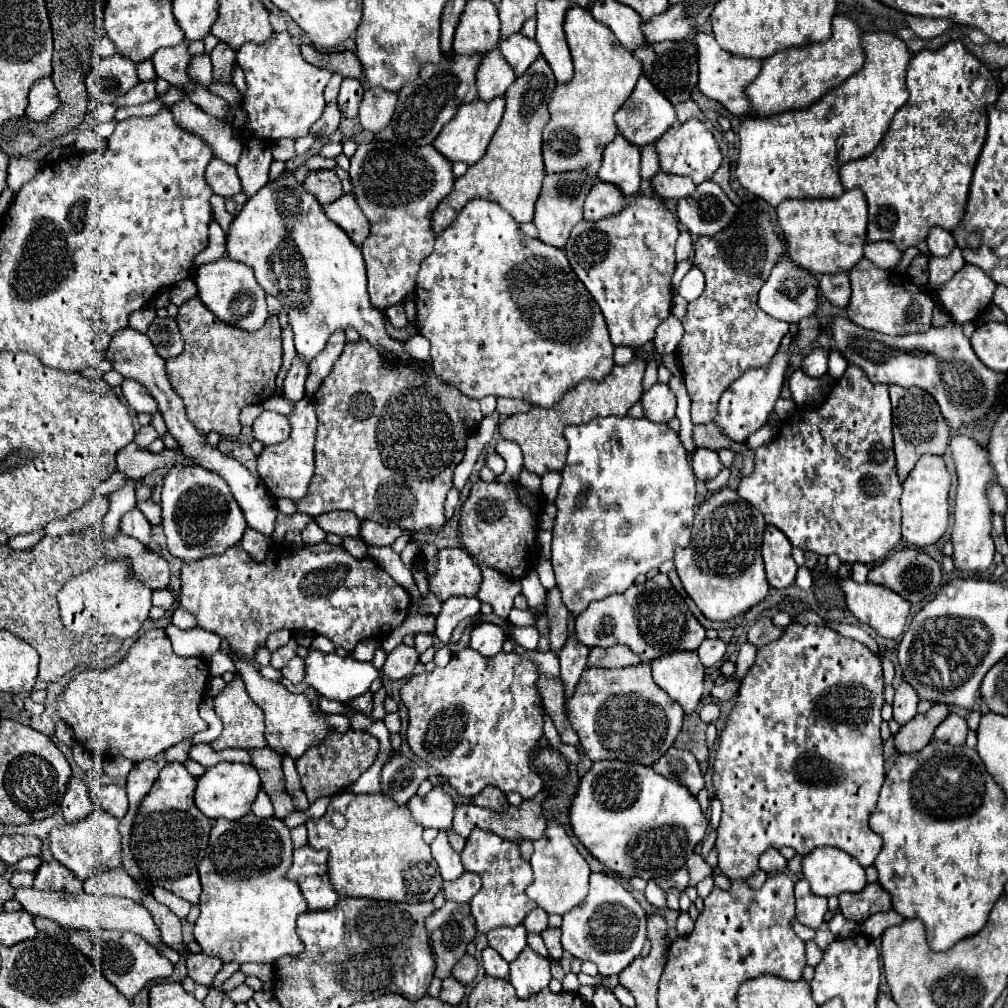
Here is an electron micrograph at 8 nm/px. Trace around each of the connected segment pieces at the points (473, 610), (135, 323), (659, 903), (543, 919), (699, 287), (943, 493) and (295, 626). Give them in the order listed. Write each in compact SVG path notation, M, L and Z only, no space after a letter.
M448 598L442 604L442 610L436 618L436 636L444 642L450 644L454 628L476 614L480 614L480 600L478 598Z
M144 306L144 308L140 308L140 310L136 310L136 312L130 314L130 326L146 332L148 324L154 320L154 316L156 316L154 306Z
M654 880L648 882L644 894L646 894L646 900L648 900L652 906L656 906L656 908L664 908L664 906L666 906L666 894L660 890L660 886L658 886Z
M534 908L534 912L524 920L524 926L528 932L540 934L542 930L548 928L548 914L542 908Z
M692 266L690 272L682 280L678 294L682 298L686 298L688 302L692 302L692 300L696 300L702 294L702 290L704 290L704 274L696 266Z
M922 456L908 478L902 482L902 538L912 546L930 546L940 540L948 528L948 492L950 472L942 456Z
M328 542L300 550L276 546L264 562L256 562L234 546L220 556L182 564L180 582L180 608L190 612L202 630L228 640L234 654L244 660L254 660L256 650L278 630L292 634L308 630L352 652L360 640L388 636L404 622L412 602L410 592L394 582L374 558L358 560L342 546Z

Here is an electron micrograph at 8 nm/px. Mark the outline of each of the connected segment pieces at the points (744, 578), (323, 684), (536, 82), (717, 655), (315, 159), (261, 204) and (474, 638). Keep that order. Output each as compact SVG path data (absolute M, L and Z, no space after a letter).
M724 488L712 494L700 508L692 526L692 544L678 548L674 556L676 572L688 596L696 602L708 620L730 620L768 596L768 580L760 556L766 522L760 510L738 496L736 490Z
M310 650L310 656L306 658L306 678L298 686L298 692L302 692L306 686L316 688L324 698L336 700L336 702L350 702L358 696L364 696L370 690L370 684L380 676L380 672L370 662L358 662L352 656L340 658L338 654L324 654Z
M538 56L520 78L516 78L516 82L506 92L504 118L494 138L490 140L486 158L482 158L478 166L470 166L462 178L456 178L452 194L448 194L440 202L438 210L434 212L432 222L434 222L436 234L440 234L442 228L450 226L450 222L456 218L460 208L472 198L484 198L484 200L496 202L518 224L532 222L534 204L540 194L542 180L546 176L544 162L542 162L542 132L548 124L546 104L552 98L554 88L556 88L554 74L542 56Z
M706 638L698 648L698 656L706 668L718 664L724 658L724 654L726 654L726 644L720 638L714 638L714 640Z
M312 156L308 162L304 162L304 164L302 164L302 168L304 168L306 172L324 170L324 168L330 168L330 170L332 170L332 166L334 166L334 162L332 162L332 160L328 160L328 158L322 158L322 156Z
M290 176L268 182L244 204L244 208L230 222L226 234L226 254L230 260L250 266L256 274L256 282L266 290L266 294L272 294L280 300L282 308L288 312L288 322L294 332L296 352L306 364L310 364L314 356L324 350L328 338L336 330L346 330L348 326L352 326L358 330L360 338L366 338L376 348L376 352L382 358L398 362L404 368L410 368L416 376L420 374L424 380L430 380L434 376L434 370L428 362L416 360L406 352L400 340L388 336L384 312L370 302L366 286L366 266L360 248L348 238L346 232L342 232L334 222L330 222L322 214L322 206L318 204L318 200L312 194L308 194L296 178Z
M484 622L475 626L470 633L470 647L482 656L496 656L502 650L506 634L496 624Z

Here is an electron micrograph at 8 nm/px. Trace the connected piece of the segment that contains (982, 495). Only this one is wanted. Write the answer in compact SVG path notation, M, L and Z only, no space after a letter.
M954 436L950 442L954 460L956 460L956 472L958 472L958 490L956 490L956 504L954 504L954 528L950 542L954 546L954 568L960 572L986 572L994 558L994 542L990 536L992 524L990 516L992 510L986 500L986 484L990 478L994 478L994 472L990 470L986 450L978 448L976 442L972 442L968 436Z

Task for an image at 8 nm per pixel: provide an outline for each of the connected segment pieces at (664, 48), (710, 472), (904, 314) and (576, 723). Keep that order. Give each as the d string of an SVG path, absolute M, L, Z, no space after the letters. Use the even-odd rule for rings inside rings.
M660 42L650 44L642 50L634 50L632 56L642 62L642 74L676 106L680 102L686 102L692 96L692 90L698 82L698 58L696 58L696 46L694 42ZM692 80L692 90L690 90Z
M696 448L692 452L692 468L694 468L694 474L698 480L708 482L722 470L722 462L718 460L718 454L714 450Z
M862 258L850 272L852 284L852 298L848 304L848 318L862 328L870 328L882 334L914 334L926 332L932 326L932 310L934 300L932 296L908 282L906 276L898 276L896 272L886 272L874 266L870 260Z
M650 664L626 668L586 668L568 702L570 726L580 736L582 750L596 760L620 760L652 766L674 742L684 712L652 680Z

